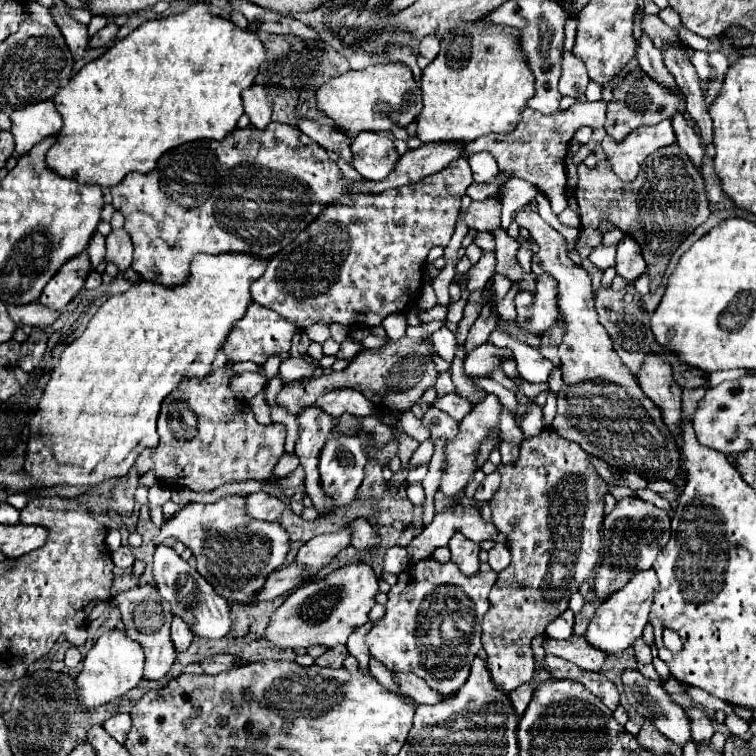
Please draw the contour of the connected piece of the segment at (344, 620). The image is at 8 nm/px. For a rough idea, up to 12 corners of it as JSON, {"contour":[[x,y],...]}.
{"contour":[[350,562],[294,590],[272,614],[276,648],[346,644],[380,578]]}

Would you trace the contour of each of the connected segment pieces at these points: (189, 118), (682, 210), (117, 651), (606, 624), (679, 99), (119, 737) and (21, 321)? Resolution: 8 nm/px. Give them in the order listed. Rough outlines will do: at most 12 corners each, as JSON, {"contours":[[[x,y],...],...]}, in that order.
{"contours":[[[206,2],[54,96],[46,162],[116,186],[222,140],[266,46]],[[678,144],[632,182],[608,160],[578,164],[576,250],[598,224],[640,244],[652,292],[710,214],[702,174]],[[106,630],[76,678],[82,708],[124,696],[144,674],[144,650]],[[642,570],[602,602],[588,626],[594,648],[618,654],[642,636],[658,590]],[[640,68],[608,102],[604,128],[622,142],[686,110],[682,90],[658,86]],[[114,714],[104,728],[121,745],[132,728],[130,714]],[[40,302],[8,306],[16,326],[50,326],[60,312]]]}

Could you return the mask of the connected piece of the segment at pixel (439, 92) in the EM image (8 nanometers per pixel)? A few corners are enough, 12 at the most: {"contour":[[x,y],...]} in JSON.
{"contour":[[460,22],[422,74],[418,138],[514,130],[534,72],[512,26]]}

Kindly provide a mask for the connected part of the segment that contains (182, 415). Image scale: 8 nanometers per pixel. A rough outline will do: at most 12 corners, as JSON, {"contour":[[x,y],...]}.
{"contour":[[234,362],[162,402],[150,464],[174,488],[266,480],[286,428],[234,396]]}

